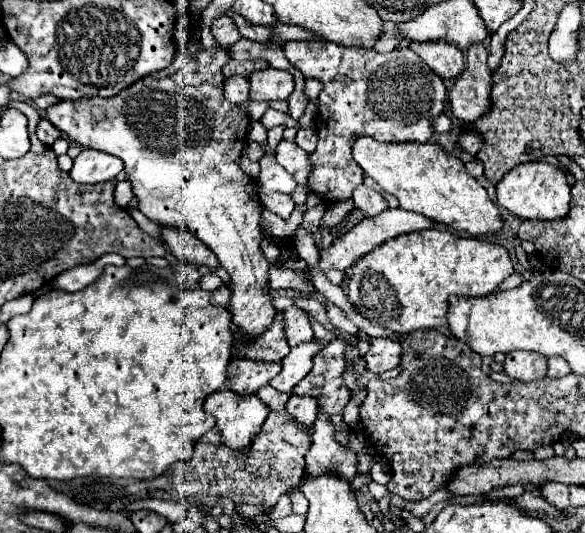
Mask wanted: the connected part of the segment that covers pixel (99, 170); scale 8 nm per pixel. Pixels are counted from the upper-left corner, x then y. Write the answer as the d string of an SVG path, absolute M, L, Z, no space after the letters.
M88 148L76 156L70 176L74 182L80 184L96 184L96 182L114 180L122 168L124 164L120 158Z

